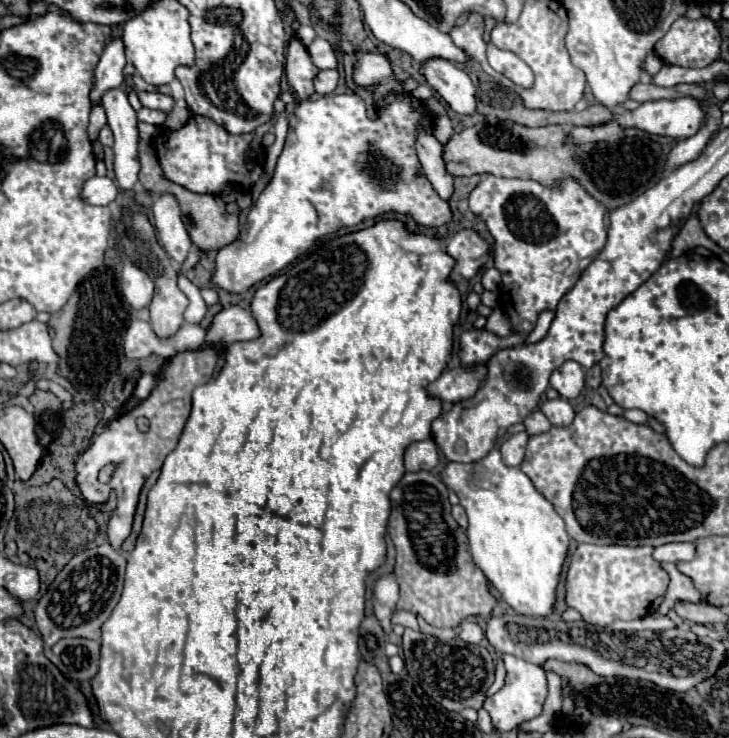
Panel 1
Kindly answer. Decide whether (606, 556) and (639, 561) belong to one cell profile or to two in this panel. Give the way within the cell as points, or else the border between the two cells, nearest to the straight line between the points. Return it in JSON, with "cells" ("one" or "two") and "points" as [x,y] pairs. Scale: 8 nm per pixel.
{"cells":"one","points":[[612,554]]}

